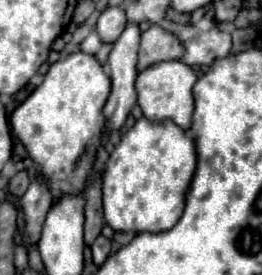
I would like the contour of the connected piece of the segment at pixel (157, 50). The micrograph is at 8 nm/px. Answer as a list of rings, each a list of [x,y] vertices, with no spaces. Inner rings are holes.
[[[150,26],[142,34],[142,40],[140,40],[138,72],[142,72],[144,68],[148,68],[152,64],[158,64],[158,62],[178,60],[182,54],[184,54],[184,48],[176,36],[162,30],[160,26]]]

